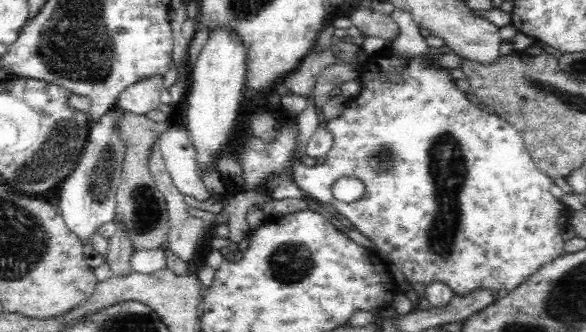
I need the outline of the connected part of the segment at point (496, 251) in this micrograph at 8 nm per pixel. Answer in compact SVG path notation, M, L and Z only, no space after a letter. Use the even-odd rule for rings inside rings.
M386 52L373 55L368 59L358 79L360 93L356 97L348 99L343 111L337 118L327 122L328 129L332 129L334 146L329 150L324 164L308 167L302 162L302 155L298 155L300 127L298 127L298 123L294 124L292 122L292 124L288 124L284 119L284 110L280 110L276 112L276 115L278 115L281 125L275 135L272 135L269 139L264 139L264 137L258 137L258 135L250 132L248 138L244 138L244 140L240 140L240 142L236 142L232 146L234 160L237 162L239 170L241 170L241 183L234 182L232 177L222 177L227 187L231 189L231 193L233 193L237 191L254 192L254 190L259 190L263 187L270 180L270 176L274 180L282 180L282 176L287 176L289 182L298 188L301 194L305 194L307 198L310 198L312 202L330 204L344 218L348 218L354 228L374 242L379 250L388 254L390 261L404 273L404 276L411 284L422 283L428 286L428 284L434 284L434 282L442 282L453 291L454 295L458 296L470 294L470 292L474 292L478 288L492 288L493 290L512 292L514 288L518 288L520 284L528 280L528 277L539 272L540 268L564 254L563 244L565 240L562 238L562 233L569 226L569 212L566 210L566 206L550 193L551 180L543 172L540 172L539 168L534 164L531 154L518 131L509 122L498 118L495 114L487 113L480 109L478 105L471 103L466 94L456 87L450 71L446 68L429 66L426 58L428 58L428 55L416 56L416 58L406 61L403 58L391 56L391 53ZM352 175L364 181L366 192L364 192L364 196L358 202L344 204L334 198L331 188L337 178Z

